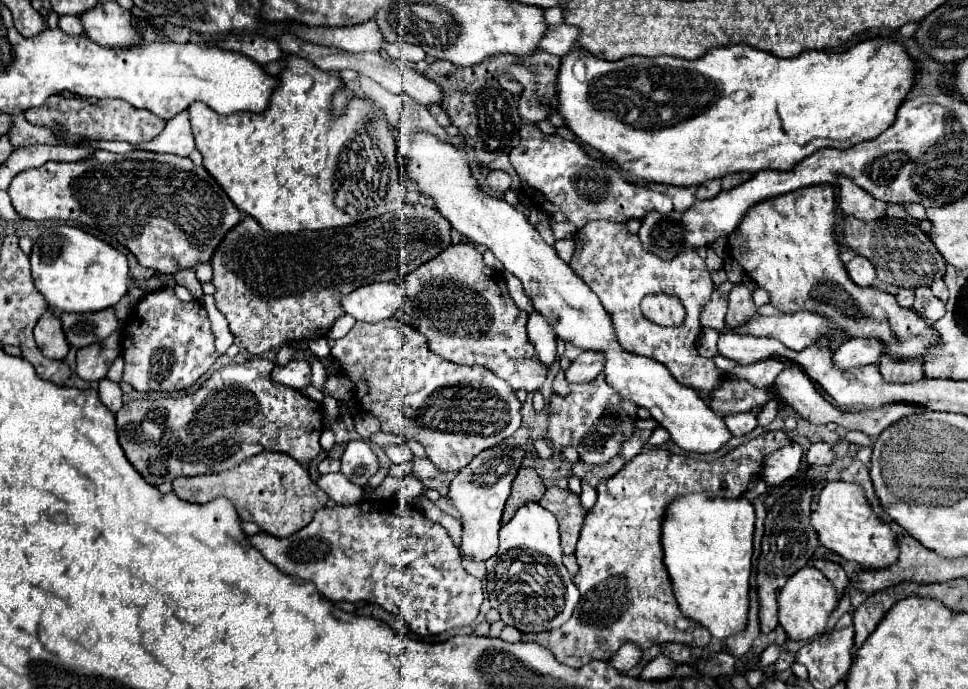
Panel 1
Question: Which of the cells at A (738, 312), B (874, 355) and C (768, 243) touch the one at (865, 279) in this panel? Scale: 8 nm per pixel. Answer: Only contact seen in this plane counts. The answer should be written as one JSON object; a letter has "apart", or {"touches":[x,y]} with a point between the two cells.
{"A":"apart","B":"apart","C":{"touches":[853,280]}}

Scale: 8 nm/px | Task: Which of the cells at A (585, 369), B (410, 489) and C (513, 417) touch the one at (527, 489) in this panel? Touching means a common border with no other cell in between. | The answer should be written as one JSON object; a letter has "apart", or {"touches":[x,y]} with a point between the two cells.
{"A":"apart","B":"apart","C":"apart"}

